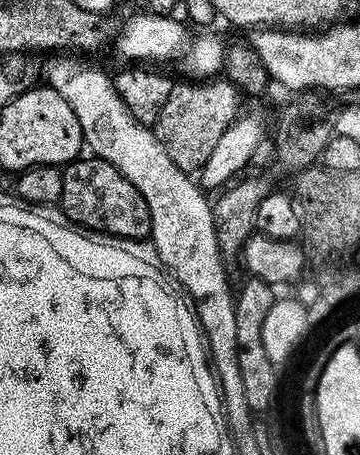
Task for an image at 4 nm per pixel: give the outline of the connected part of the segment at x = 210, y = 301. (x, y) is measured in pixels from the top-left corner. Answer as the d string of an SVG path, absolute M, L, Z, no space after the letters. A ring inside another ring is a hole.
M53 56L44 68L41 68L45 72L45 76L48 80L48 87L54 89L55 92L61 94L65 98L65 102L69 103L70 108L73 110L74 114L77 116L82 128L82 136L84 140L84 145L88 148L90 152L96 159L101 159L103 161L109 162L111 165L115 166L117 170L121 171L121 174L128 178L129 182L132 182L133 186L137 187L137 190L141 191L141 196L145 198L146 205L149 206L150 220L151 220L151 234L150 240L158 252L159 261L165 267L165 265L173 272L174 276L177 278L178 282L196 299L195 300L195 312L196 319L204 335L204 339L208 349L208 355L211 361L212 369L214 370L217 382L220 386L220 393L223 394L227 391L227 376L231 376L231 372L235 372L235 376L241 376L240 364L239 364L239 345L241 343L239 339L239 331L237 330L236 322L236 310L234 306L235 296L233 290L231 292L229 288L229 282L227 280L227 274L225 272L225 263L222 252L219 248L219 243L217 242L216 236L216 226L215 226L215 213L210 202L207 200L204 194L191 182L192 177L188 173L183 172L173 161L169 158L169 154L166 153L165 148L161 146L161 142L157 139L154 129L146 124L140 123L139 120L133 118L128 107L125 106L123 101L121 101L120 96L116 92L114 79L108 74L108 76L101 70L97 70L93 66L89 66L83 62L73 60L71 58L57 58L61 56Z

